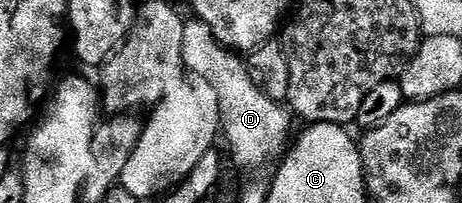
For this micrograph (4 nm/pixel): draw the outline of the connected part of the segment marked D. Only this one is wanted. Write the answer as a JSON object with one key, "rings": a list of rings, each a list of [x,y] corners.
{"rings":[[[198,18],[186,21],[183,32],[183,58],[186,69],[199,80],[207,82],[219,98],[223,136],[229,142],[234,162],[243,170],[259,170],[286,142],[293,123],[292,113],[268,96],[253,80],[252,74],[236,53],[226,49],[216,40],[211,28]]]}

